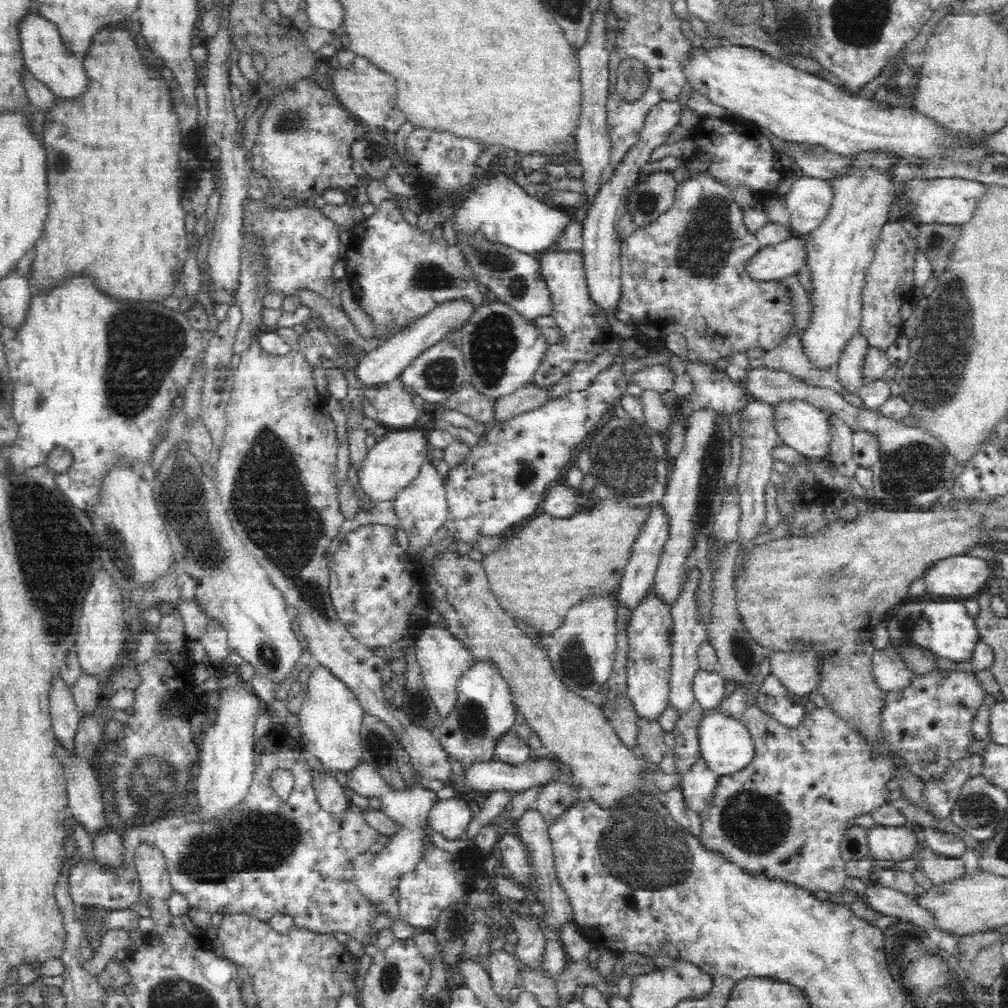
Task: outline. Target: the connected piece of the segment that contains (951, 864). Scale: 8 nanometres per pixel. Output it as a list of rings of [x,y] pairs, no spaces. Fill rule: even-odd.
[[[925,843],[921,844],[921,847],[919,847],[917,857],[922,857],[923,869],[932,881],[933,886],[938,887],[946,885],[947,883],[954,883],[967,876],[962,858],[932,857]]]

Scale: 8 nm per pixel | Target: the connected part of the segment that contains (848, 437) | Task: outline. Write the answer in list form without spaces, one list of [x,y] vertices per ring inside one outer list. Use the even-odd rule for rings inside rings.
[[[830,413],[830,415],[833,416],[833,420],[835,420],[836,439],[832,446],[830,446],[826,460],[828,460],[840,474],[846,476],[853,475],[857,465],[853,451],[853,432],[848,425],[836,419],[833,414]]]

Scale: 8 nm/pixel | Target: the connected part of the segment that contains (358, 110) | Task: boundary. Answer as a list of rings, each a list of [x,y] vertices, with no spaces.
[[[357,54],[346,67],[337,69],[333,78],[334,92],[350,114],[359,116],[364,123],[383,126],[390,112],[397,108],[395,78],[382,72],[368,57]]]

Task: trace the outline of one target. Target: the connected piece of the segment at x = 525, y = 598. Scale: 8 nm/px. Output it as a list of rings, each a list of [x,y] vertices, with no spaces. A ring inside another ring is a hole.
[[[614,497],[595,501],[592,510],[566,518],[542,512],[504,540],[498,552],[483,556],[492,592],[504,610],[552,632],[574,606],[594,598],[612,598],[655,503],[633,504]]]

